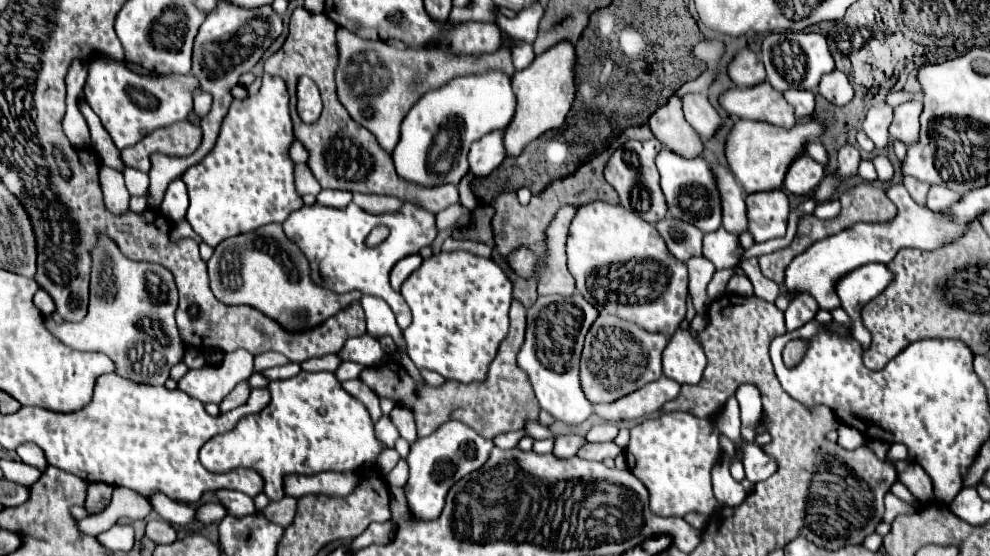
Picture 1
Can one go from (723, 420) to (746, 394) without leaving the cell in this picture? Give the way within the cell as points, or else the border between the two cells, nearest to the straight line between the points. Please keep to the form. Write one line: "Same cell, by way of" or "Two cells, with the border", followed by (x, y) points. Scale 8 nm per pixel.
Two cells, with the border (735, 395), (741, 409), (741, 432), (743, 435), (743, 441)

